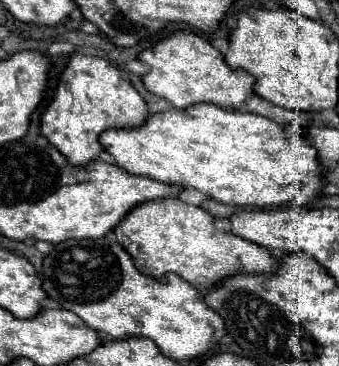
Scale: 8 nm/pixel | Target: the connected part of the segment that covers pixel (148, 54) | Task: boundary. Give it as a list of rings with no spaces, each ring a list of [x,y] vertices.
[[[175,31],[155,47],[145,49],[139,59],[149,67],[143,77],[147,91],[163,97],[175,109],[187,109],[195,103],[213,103],[221,109],[239,109],[253,95],[253,75],[241,69],[231,69],[225,63],[225,57],[209,41],[189,31]]]

